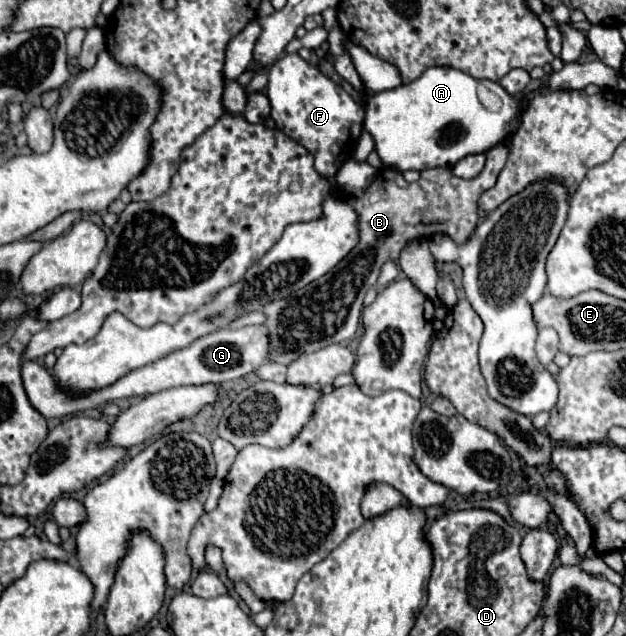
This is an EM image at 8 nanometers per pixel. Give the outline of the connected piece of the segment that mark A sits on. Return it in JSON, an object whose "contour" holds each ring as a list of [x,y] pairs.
{"contour":[[[429,67],[419,79],[415,79],[407,85],[399,85],[389,91],[375,93],[371,97],[371,101],[367,101],[367,105],[365,105],[363,129],[367,133],[371,133],[375,151],[377,151],[383,167],[391,167],[397,171],[409,171],[409,169],[423,171],[423,169],[431,169],[431,167],[451,169],[463,157],[475,155],[475,153],[487,153],[491,147],[507,141],[515,133],[515,127],[519,123],[519,115],[525,107],[523,99],[509,95],[499,83],[487,81],[485,87],[491,93],[499,95],[499,99],[501,99],[501,109],[497,113],[491,113],[481,105],[481,101],[477,97],[477,87],[479,87],[479,81],[459,69]]]}

